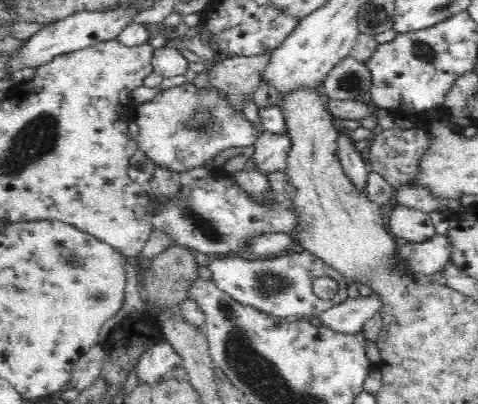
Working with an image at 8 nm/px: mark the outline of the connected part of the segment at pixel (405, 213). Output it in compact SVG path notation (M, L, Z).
M396 206L388 209L391 234L403 237L407 242L423 242L435 234L435 224L428 212Z

